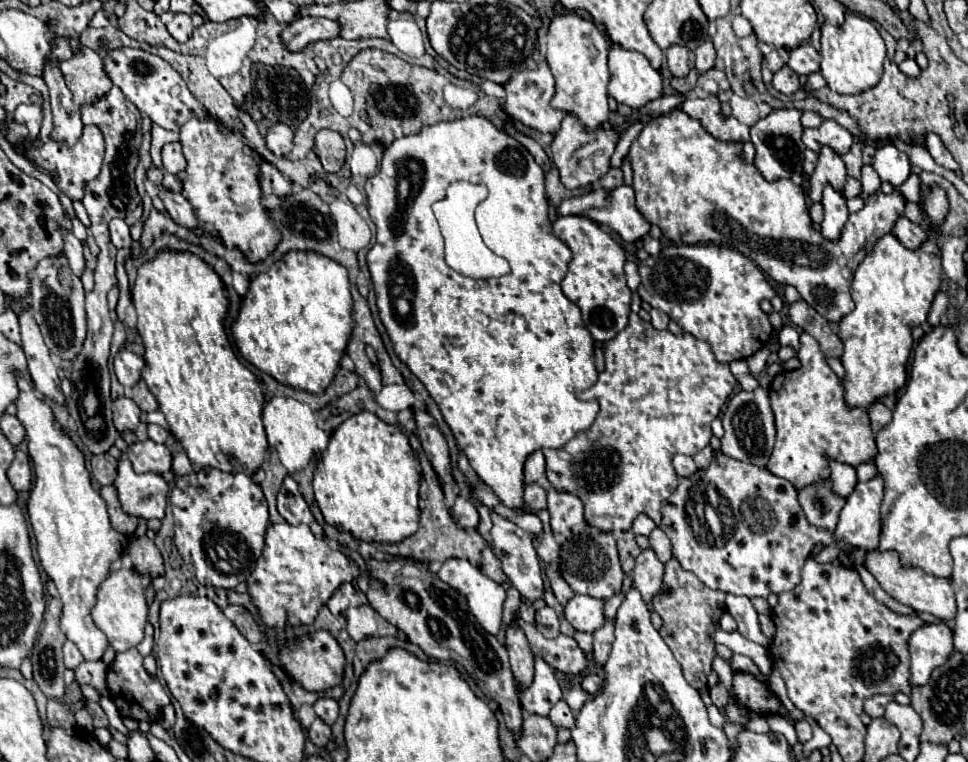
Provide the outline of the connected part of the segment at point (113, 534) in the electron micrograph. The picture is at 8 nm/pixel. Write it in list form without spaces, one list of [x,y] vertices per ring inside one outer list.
[[[18,372],[18,388],[20,388],[20,396],[16,398],[16,408],[18,408],[16,418],[22,422],[22,426],[26,430],[28,454],[32,458],[34,476],[36,476],[34,488],[30,490],[30,498],[28,498],[28,516],[30,516],[30,524],[32,524],[32,530],[36,536],[38,558],[40,558],[44,572],[56,584],[56,588],[60,592],[60,600],[64,604],[62,620],[60,620],[62,632],[66,634],[68,640],[72,640],[78,646],[78,650],[82,652],[82,656],[86,660],[96,660],[96,658],[102,658],[102,654],[108,646],[108,640],[106,640],[104,632],[100,632],[96,628],[96,624],[92,622],[90,610],[94,606],[94,596],[96,596],[98,584],[108,576],[112,562],[120,560],[120,556],[124,554],[124,546],[128,544],[128,538],[112,528],[106,502],[100,496],[100,492],[94,490],[94,486],[92,486],[92,478],[86,468],[86,460],[84,460],[82,450],[74,444],[74,440],[62,428],[56,426],[52,406],[38,394],[38,390],[28,374]]]

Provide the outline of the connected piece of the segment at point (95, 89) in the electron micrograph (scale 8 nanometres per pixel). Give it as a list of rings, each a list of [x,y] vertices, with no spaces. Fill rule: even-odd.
[[[72,42],[72,58],[60,60],[58,70],[78,104],[94,102],[112,86],[98,52],[80,42]]]

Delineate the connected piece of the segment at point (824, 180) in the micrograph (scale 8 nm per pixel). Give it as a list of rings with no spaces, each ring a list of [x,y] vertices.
[[[822,146],[818,154],[818,164],[814,168],[814,174],[810,176],[810,199],[812,202],[821,202],[822,188],[824,184],[834,184],[834,188],[842,190],[846,184],[846,166],[830,146]]]

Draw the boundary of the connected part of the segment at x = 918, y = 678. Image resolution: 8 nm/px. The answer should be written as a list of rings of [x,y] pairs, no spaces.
[[[946,622],[924,624],[910,638],[910,684],[926,684],[932,670],[942,666],[952,646],[952,628]]]

